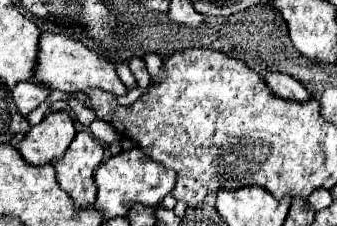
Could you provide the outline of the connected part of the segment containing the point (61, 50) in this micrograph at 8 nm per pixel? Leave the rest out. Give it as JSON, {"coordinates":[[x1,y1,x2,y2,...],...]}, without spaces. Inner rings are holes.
{"coordinates":[[41,32,39,36,39,58,35,64,35,80,49,86,51,90,61,90,69,94,81,92,85,88,101,88,115,96,121,96,127,92,111,60,89,50,83,42,79,42,73,36,53,34,53,32]]}

